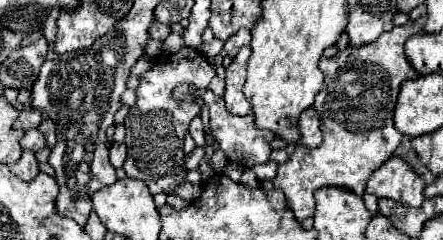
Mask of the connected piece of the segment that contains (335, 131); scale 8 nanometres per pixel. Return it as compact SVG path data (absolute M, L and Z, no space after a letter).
M425 16L381 34L379 40L371 44L363 44L361 48L349 46L333 58L321 58L319 68L325 74L325 86L317 94L313 108L321 116L323 144L309 150L297 146L289 162L279 164L277 176L273 178L275 188L285 192L287 206L293 210L299 222L313 216L315 190L333 184L349 188L355 194L363 194L365 180L371 176L371 172L393 156L403 138L403 134L393 126L397 94L405 80L419 78L405 56L405 40L421 32L423 24Z

